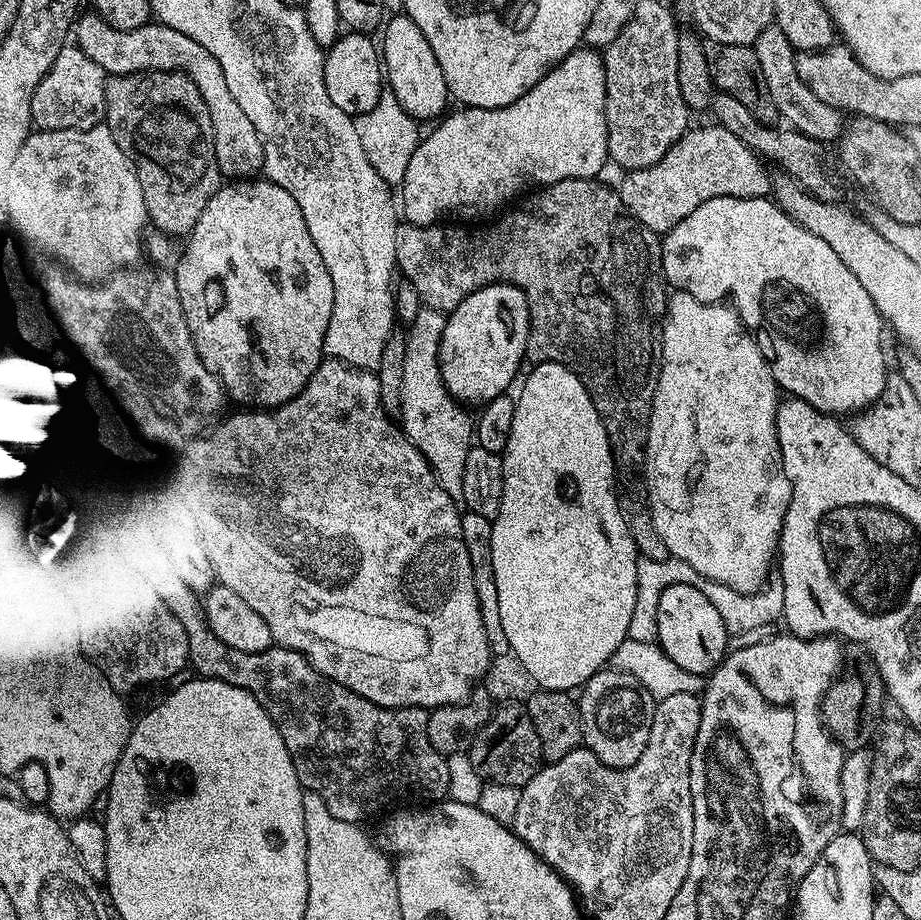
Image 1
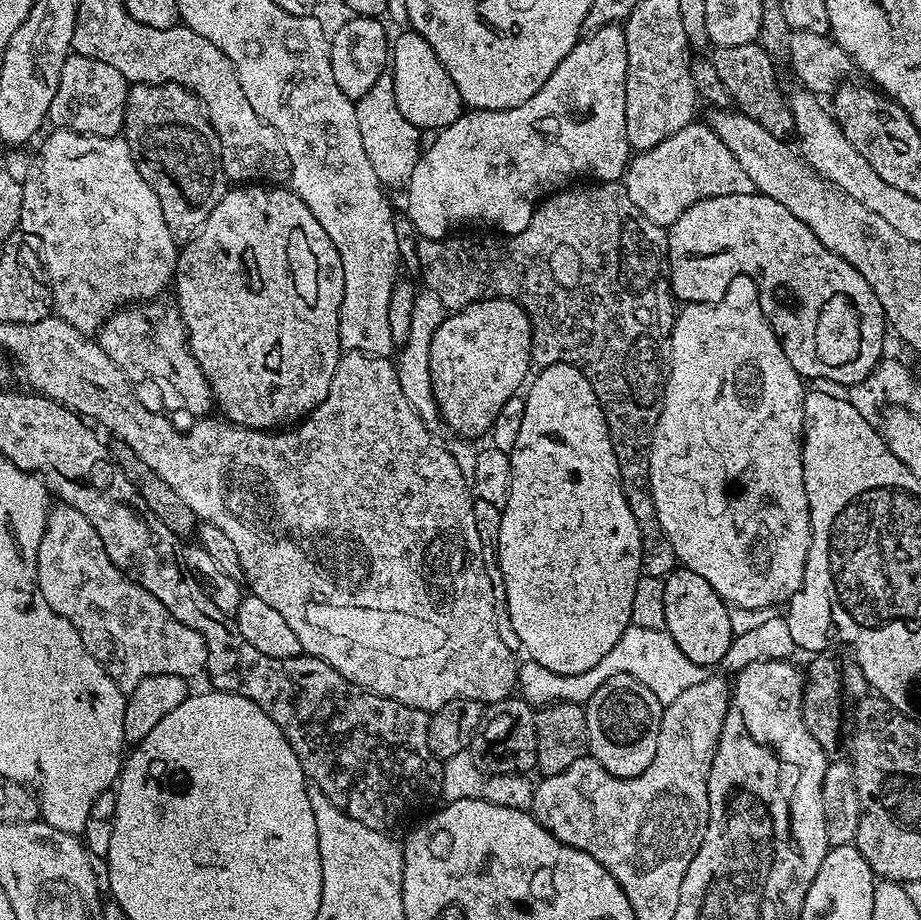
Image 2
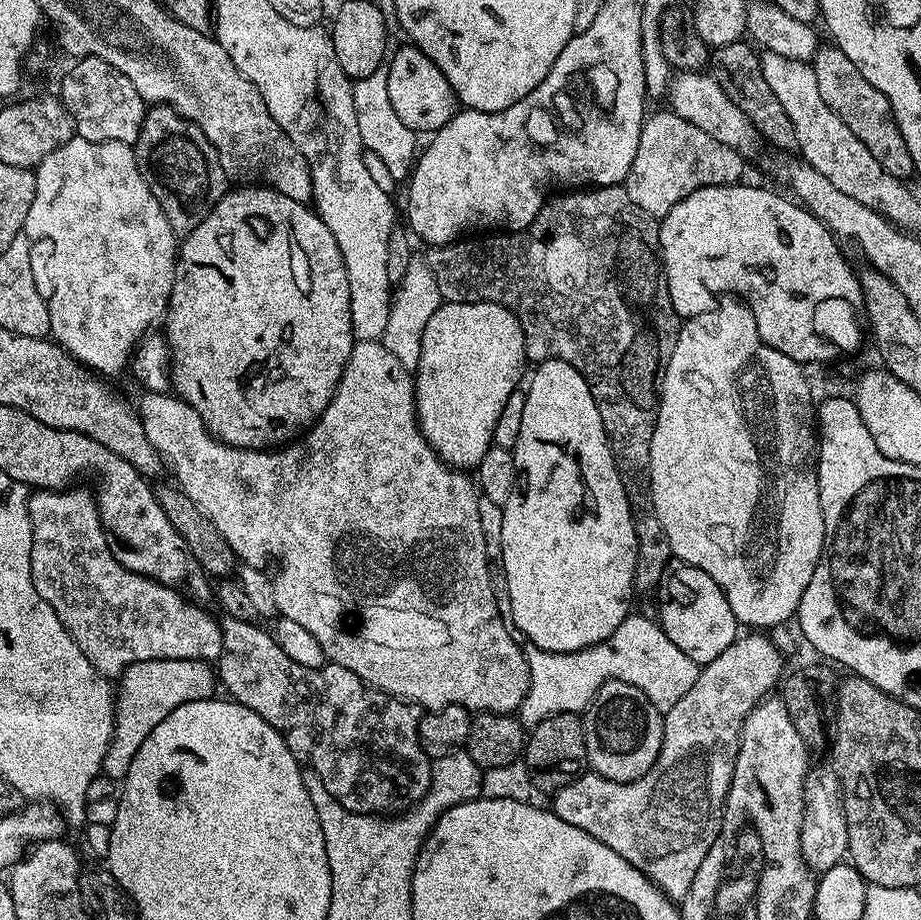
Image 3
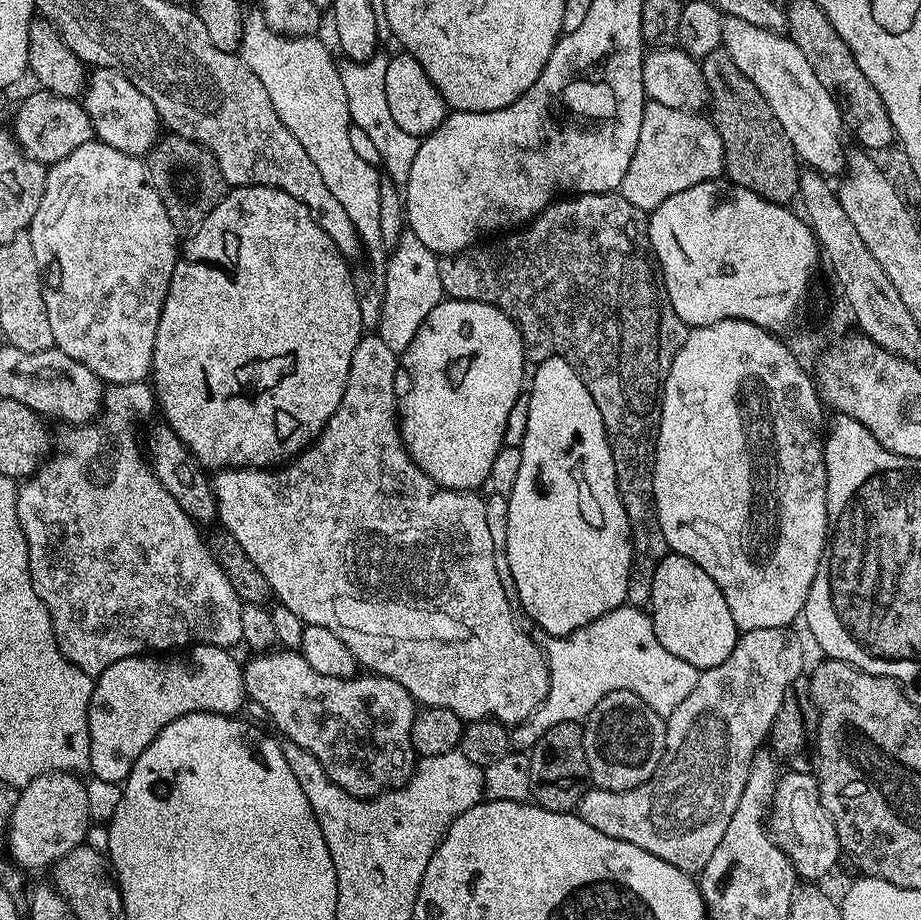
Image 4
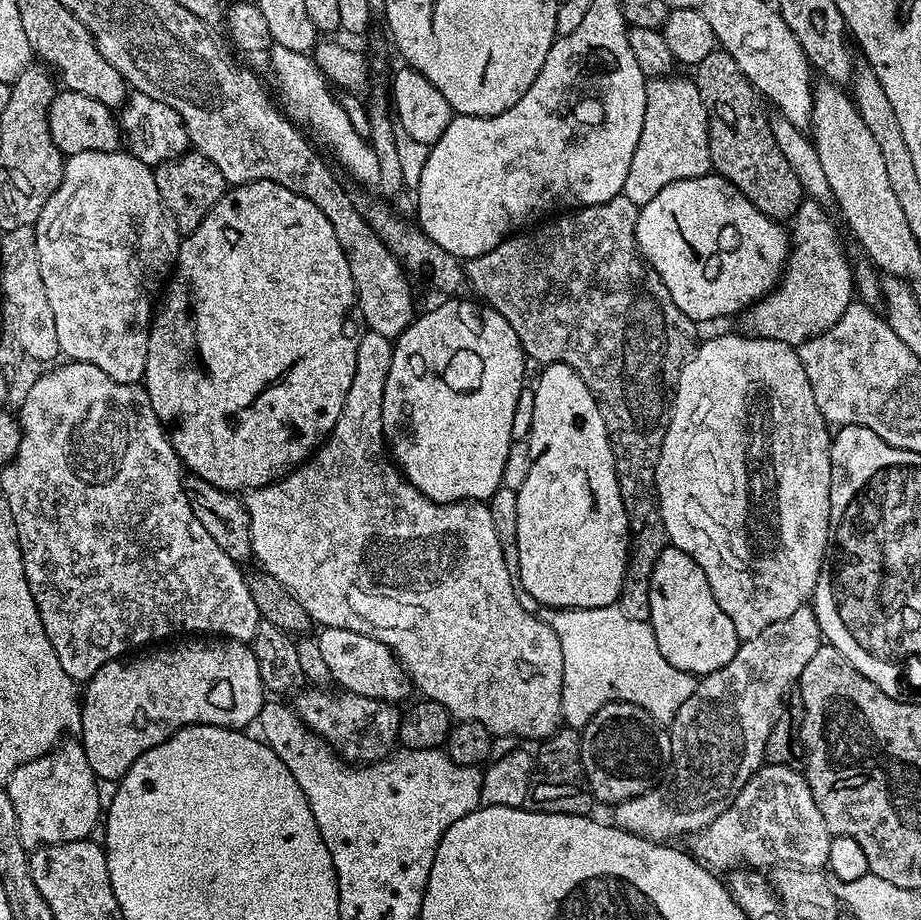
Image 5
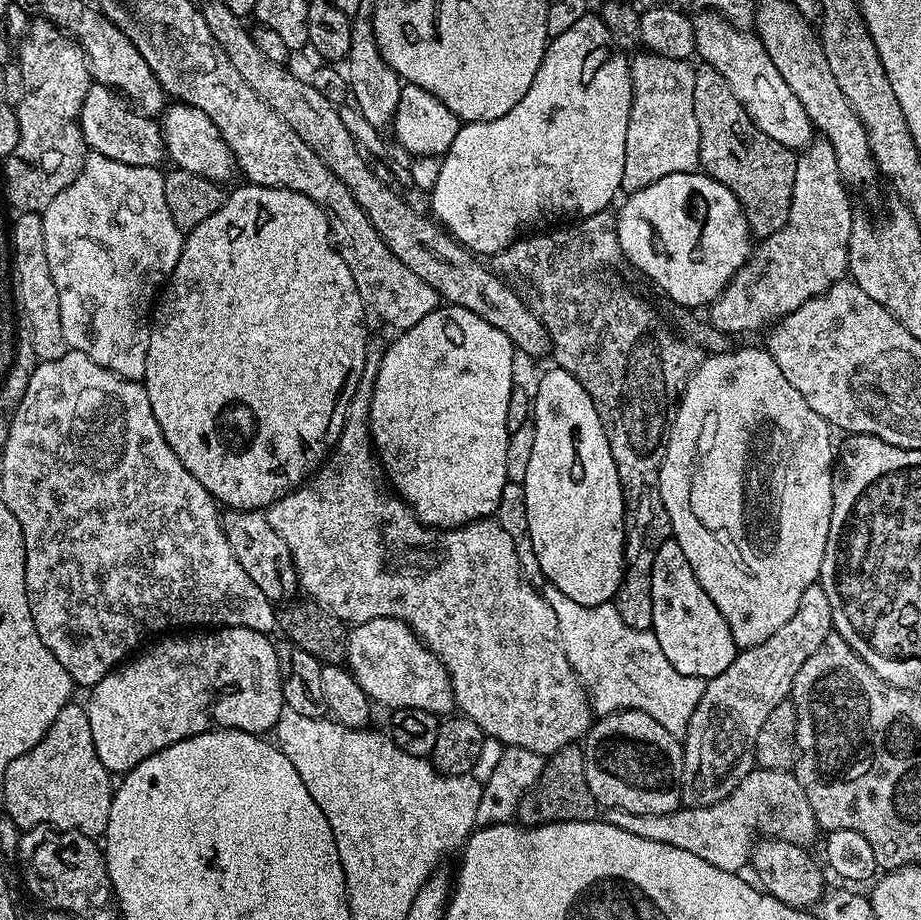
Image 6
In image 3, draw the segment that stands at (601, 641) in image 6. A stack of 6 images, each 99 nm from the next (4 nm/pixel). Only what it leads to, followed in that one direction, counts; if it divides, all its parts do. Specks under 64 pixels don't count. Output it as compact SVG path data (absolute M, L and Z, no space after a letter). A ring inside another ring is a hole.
M629 614L625 620L600 645L595 644L577 652L547 652L535 646L524 648L530 670L530 686L526 698L518 709L518 719L525 729L536 728L548 716L560 712L583 713L591 704L598 690L608 680L630 682L638 686L661 714L668 711L694 686L701 665L695 664L670 638L666 638L663 628L648 616ZM600 651L608 652L600 660Z

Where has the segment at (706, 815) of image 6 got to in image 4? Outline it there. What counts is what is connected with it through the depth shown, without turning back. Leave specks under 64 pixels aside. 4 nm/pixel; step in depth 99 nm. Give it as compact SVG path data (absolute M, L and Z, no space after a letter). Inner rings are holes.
M788 770L781 775L770 809L770 831L772 839L790 858L797 873L808 879L805 881L820 882L816 880L822 879L842 857L836 827L822 804L820 781L812 772Z

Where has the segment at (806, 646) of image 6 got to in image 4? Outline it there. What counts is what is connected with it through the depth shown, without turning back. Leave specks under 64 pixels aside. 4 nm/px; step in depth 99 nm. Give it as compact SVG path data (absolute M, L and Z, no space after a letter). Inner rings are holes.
M763 628L750 630L737 639L734 650L726 662L701 671L698 686L666 717L665 752L658 762L658 770L646 782L625 792L612 792L606 788L589 787L578 805L578 815L594 830L622 842L630 842L689 874L703 872L710 854L718 850L726 826L734 810L738 810L738 798L746 786L746 778L752 769L760 748L769 739L772 723L782 706L782 698L793 687L804 668L804 644L800 636L787 628Z

